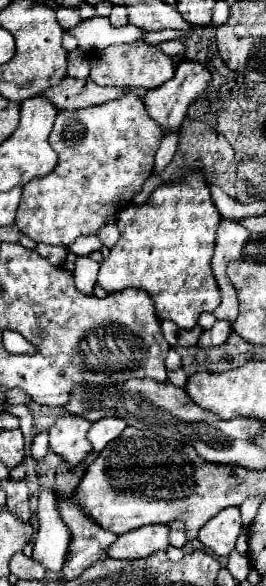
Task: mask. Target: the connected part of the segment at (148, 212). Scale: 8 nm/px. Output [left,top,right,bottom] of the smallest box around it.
[97,172,221,330]

